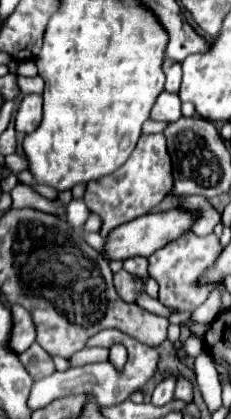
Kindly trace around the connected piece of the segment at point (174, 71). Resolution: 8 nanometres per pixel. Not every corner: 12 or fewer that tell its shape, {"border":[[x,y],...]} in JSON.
{"border":[[163,62],[167,76],[165,90],[177,94],[181,84],[181,64]]}

